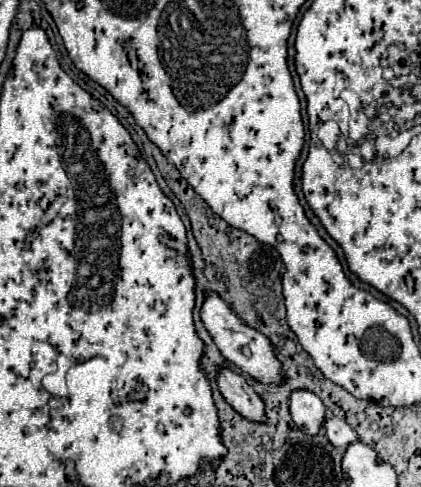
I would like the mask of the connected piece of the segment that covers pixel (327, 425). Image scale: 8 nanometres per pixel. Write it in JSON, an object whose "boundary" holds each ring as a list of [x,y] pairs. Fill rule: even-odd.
{"boundary":[[[328,418],[328,420],[324,422],[324,430],[326,430],[328,440],[330,440],[336,448],[340,448],[340,450],[344,450],[348,444],[354,444],[354,442],[358,440],[356,430],[354,430],[352,426],[348,426],[348,424],[346,424],[344,420],[340,420],[340,418]]]}

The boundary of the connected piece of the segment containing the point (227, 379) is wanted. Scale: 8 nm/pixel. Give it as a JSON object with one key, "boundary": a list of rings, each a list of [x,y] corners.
{"boundary":[[[224,368],[218,374],[218,386],[220,386],[220,392],[226,398],[226,402],[246,420],[252,420],[252,422],[266,420],[262,398],[254,392],[254,388],[248,382],[244,382],[244,378],[240,374]]]}

